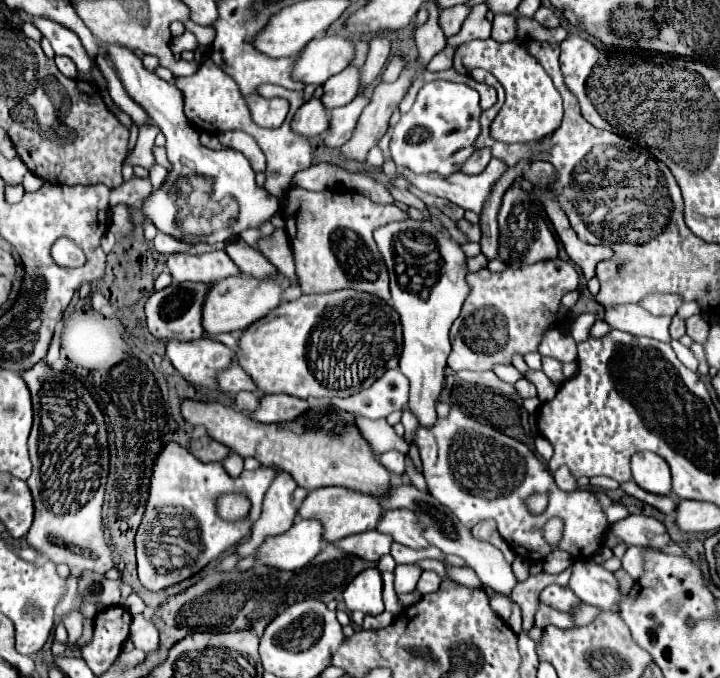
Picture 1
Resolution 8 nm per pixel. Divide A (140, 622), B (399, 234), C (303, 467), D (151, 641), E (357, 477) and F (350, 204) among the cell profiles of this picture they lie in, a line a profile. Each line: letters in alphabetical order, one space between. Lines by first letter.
A D
B
C E
F

